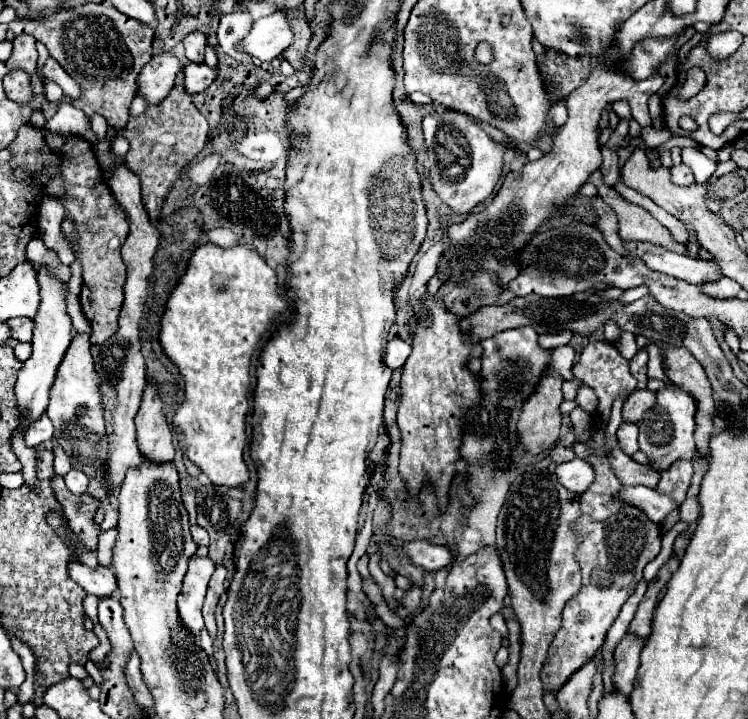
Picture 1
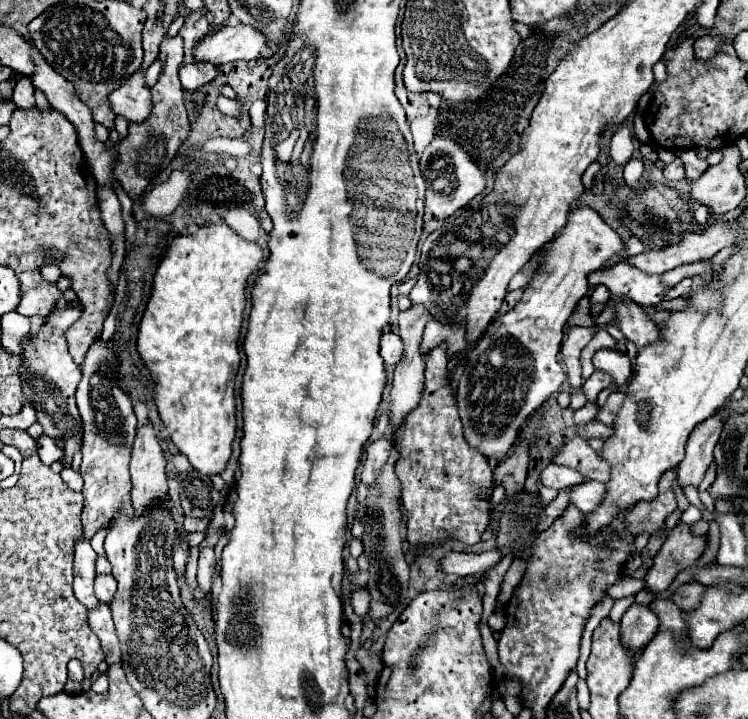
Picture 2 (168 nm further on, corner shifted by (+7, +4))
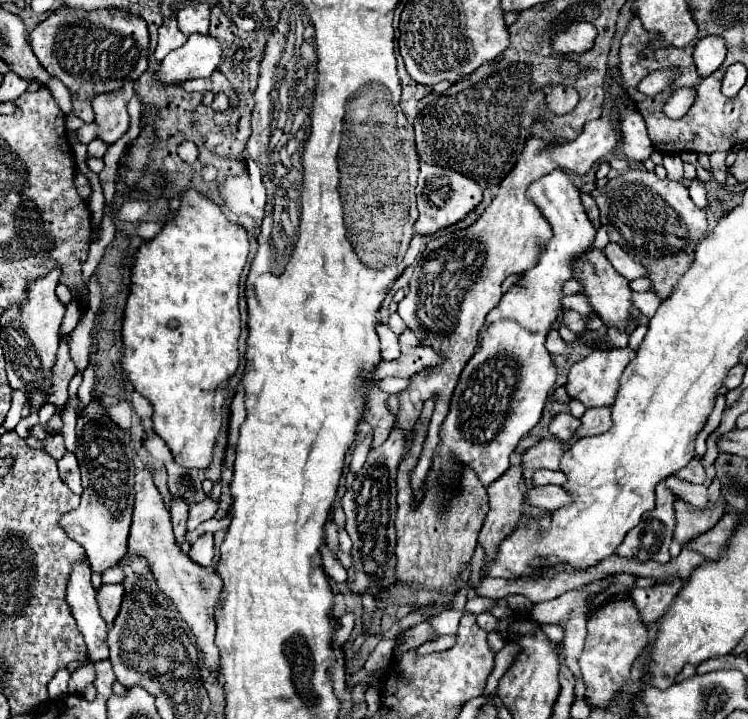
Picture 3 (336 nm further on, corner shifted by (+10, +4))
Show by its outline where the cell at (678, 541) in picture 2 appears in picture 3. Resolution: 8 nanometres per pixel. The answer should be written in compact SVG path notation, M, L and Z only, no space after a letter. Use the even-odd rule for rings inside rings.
M718 478L713 480L709 488L710 503L714 503L714 507L706 507L706 509L696 509L692 505L674 503L676 509L676 529L674 529L674 537L686 545L690 539L694 539L696 535L712 529L718 519L726 513L726 499L722 499L721 484Z

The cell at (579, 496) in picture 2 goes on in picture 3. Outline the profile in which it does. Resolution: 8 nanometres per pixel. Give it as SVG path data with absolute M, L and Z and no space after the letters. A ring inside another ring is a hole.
M540 485L532 489L524 489L524 501L544 511L556 511L562 505L568 505L572 497L558 485Z

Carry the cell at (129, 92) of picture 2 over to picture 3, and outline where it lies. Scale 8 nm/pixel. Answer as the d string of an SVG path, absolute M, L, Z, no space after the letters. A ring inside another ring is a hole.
M110 91L104 95L96 95L92 99L94 109L94 123L98 125L96 139L104 141L106 145L112 145L116 139L120 139L130 123L130 115L126 111L126 101L122 97L122 91Z

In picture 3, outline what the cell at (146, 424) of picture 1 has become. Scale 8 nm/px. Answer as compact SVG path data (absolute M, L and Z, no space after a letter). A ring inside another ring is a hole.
M148 469L136 473L134 483L134 517L128 537L128 555L142 555L146 563L150 563L150 569L154 571L158 587L162 587L162 593L168 595L168 599L176 605L182 619L188 623L196 637L196 647L204 655L204 665L212 675L220 673L220 655L218 647L214 645L216 635L216 621L214 621L214 607L220 603L222 593L222 579L212 567L202 567L194 563L178 545L172 533L170 513L152 481L152 473Z

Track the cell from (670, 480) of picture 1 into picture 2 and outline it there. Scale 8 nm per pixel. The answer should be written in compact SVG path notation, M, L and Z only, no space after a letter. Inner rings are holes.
M675 469L665 471L659 479L659 495L653 501L643 501L641 505L635 505L633 511L625 515L629 531L633 535L639 535L643 531L649 531L651 535L657 533L663 527L665 517L677 509L673 481L675 481Z

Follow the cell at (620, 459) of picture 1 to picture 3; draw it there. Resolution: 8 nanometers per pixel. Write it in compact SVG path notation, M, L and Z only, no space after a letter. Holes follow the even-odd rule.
M542 439L534 447L522 453L524 483L527 484L538 469L560 469L560 459L566 451L566 445L556 439Z

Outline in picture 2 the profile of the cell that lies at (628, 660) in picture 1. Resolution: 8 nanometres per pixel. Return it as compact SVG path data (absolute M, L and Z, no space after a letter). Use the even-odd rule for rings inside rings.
M631 605L621 619L621 639L623 647L631 657L651 641L659 629L659 619L651 613L647 605Z

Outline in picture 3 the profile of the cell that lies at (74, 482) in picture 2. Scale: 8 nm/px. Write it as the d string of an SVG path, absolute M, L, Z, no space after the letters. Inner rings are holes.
M66 451L64 457L58 461L58 471L60 479L70 487L72 493L82 494L81 474L76 455L72 451Z

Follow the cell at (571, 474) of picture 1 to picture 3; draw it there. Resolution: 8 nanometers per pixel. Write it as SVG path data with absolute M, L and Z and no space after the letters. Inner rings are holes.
M538 469L532 475L534 485L562 485L566 483L566 475L562 471L550 471L550 469Z

